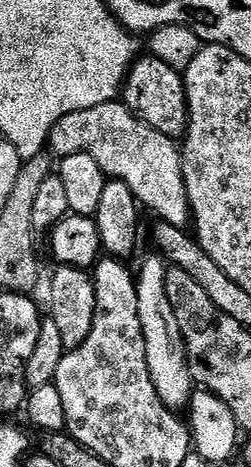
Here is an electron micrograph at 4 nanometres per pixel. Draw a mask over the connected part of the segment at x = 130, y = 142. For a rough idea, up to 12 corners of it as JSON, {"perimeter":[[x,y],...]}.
{"perimeter":[[126,104],[65,114],[55,158],[89,154],[162,223],[188,227],[180,145]]}

